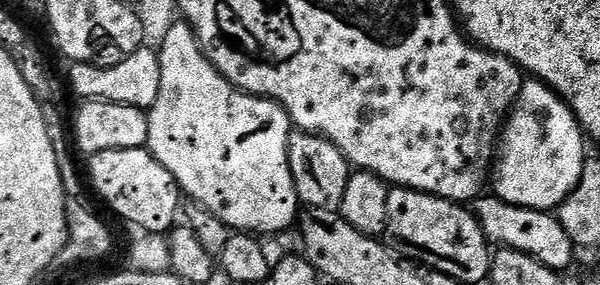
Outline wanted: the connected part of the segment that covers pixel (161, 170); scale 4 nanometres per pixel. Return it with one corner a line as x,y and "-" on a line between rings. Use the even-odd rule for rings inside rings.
149,148
100,151
93,154
89,161
90,177
94,180
95,191
124,220
139,225
139,230
147,233
165,234
175,228
180,217
180,206
183,204
184,197
172,171
168,171
168,167
161,165
150,153

